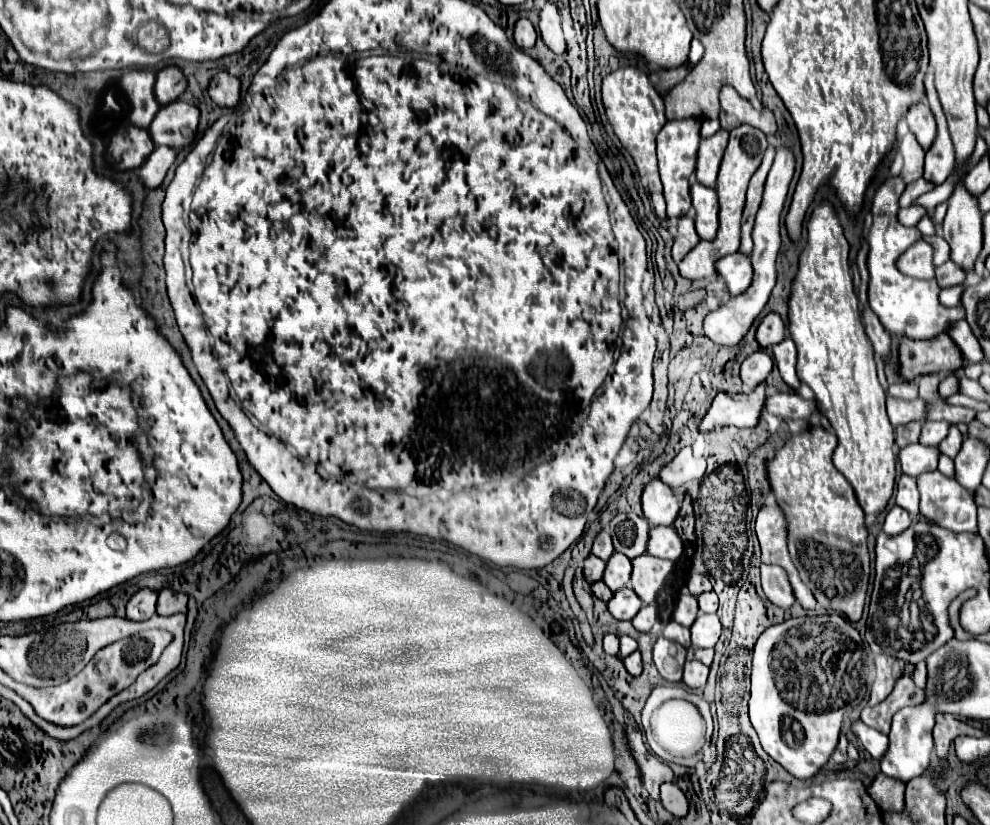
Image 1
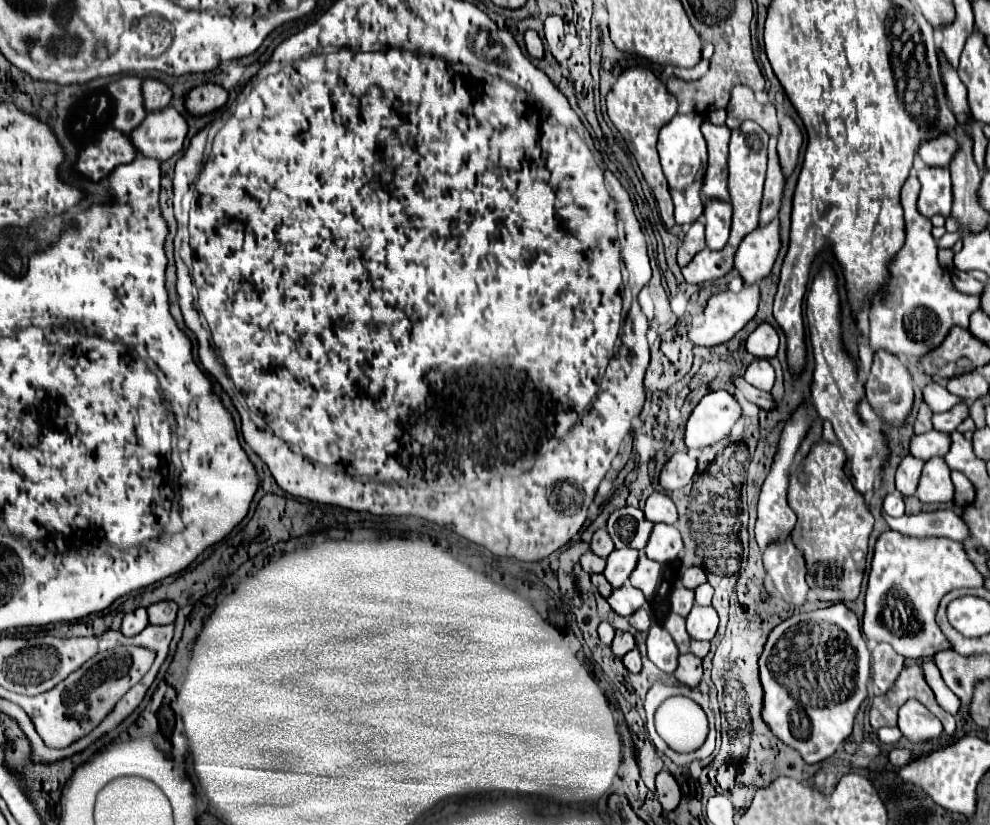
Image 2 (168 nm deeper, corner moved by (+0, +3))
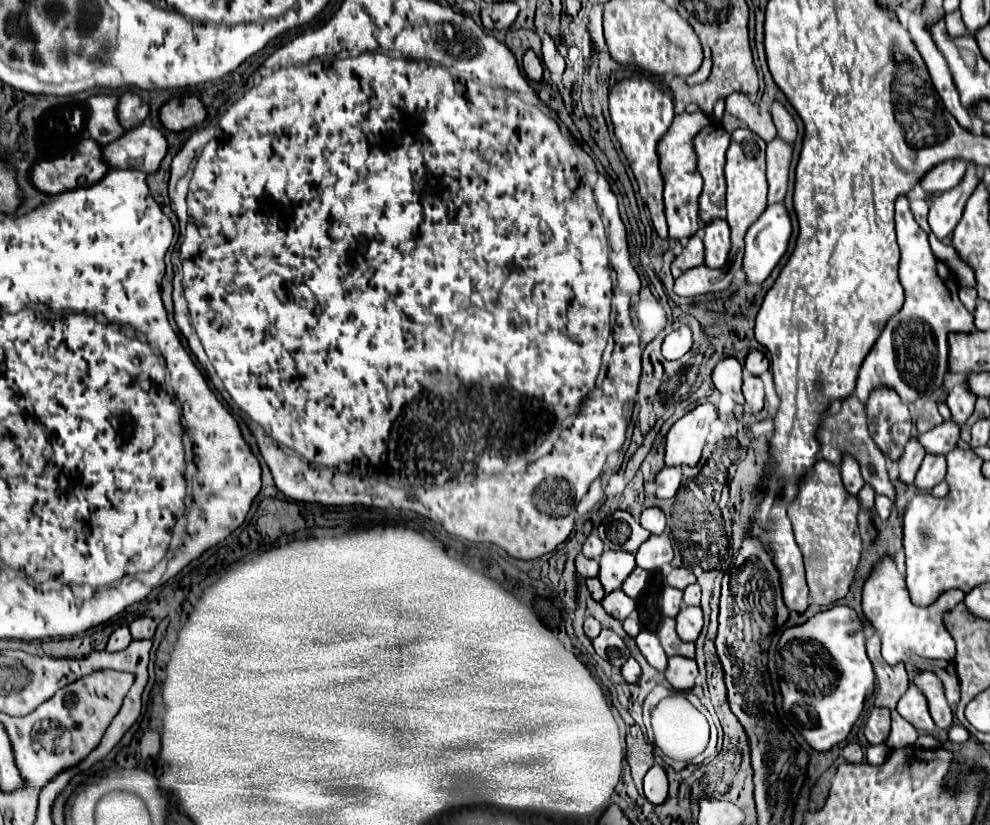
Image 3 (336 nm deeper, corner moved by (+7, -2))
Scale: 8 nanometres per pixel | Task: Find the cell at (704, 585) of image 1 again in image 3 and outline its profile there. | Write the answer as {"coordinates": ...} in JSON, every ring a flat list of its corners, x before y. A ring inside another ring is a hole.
{"coordinates":[[675,568,669,576,667,576,667,584,673,586,673,588,679,588,679,590,685,590,689,584,695,584,697,578,691,570,687,568]]}

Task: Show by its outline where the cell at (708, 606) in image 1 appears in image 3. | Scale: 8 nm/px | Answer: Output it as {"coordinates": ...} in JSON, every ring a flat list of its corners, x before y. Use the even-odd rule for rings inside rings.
{"coordinates":[[691,584,685,588,685,596,683,596,683,602,687,606,699,606,699,600,701,600,701,588,699,584]]}

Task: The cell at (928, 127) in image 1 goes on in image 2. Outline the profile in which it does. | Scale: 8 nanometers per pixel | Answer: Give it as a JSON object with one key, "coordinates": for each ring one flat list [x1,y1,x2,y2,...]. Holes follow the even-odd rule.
{"coordinates":[[942,135,942,139,934,139,934,143,922,143,918,155,928,167,948,167,958,149,960,143,954,137]]}

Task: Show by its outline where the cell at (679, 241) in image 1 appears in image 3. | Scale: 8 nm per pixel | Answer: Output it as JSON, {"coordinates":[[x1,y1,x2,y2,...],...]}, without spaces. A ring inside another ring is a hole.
{"coordinates":[[695,234,695,236,689,238,683,252,673,260,673,264,671,264,673,278,681,276,687,268,693,268,693,266,699,266,699,264,703,264,703,240]]}

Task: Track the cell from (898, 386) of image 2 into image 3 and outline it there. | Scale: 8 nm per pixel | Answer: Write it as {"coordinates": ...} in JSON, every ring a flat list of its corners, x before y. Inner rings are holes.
{"coordinates":[[879,384,867,398,865,414,871,438,891,462,897,462,911,436,907,404,899,400,899,394,893,388]]}

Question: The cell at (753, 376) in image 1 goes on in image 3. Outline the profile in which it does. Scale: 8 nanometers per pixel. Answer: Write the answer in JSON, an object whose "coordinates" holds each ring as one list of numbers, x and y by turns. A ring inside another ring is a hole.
{"coordinates":[[743,376,743,396,749,402,749,406,753,408,753,412,759,412,763,408,763,380,759,376]]}

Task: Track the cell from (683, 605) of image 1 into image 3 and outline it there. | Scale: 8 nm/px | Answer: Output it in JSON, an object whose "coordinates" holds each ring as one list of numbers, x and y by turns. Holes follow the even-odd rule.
{"coordinates":[[665,586,661,596,661,613,663,616,675,618,679,614,679,610,681,610,681,602,683,602,681,598,683,598,681,590]]}

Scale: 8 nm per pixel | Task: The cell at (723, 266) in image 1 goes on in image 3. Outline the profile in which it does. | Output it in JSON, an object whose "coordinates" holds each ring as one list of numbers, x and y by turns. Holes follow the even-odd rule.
{"coordinates":[[781,202,769,206,759,216,759,220,747,230,747,234,745,234,743,272,745,272,749,284,763,284,767,280,767,276,773,272,773,268,781,260,781,256,785,254,787,244,789,244,789,236,791,236,791,220,789,220,789,214,787,214,787,210]]}

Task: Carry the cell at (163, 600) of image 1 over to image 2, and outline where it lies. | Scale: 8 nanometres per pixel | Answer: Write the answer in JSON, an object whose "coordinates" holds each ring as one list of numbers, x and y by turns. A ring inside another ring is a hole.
{"coordinates":[[160,601,148,607,148,621,150,625,168,625,174,623,178,613,178,605,174,601]]}

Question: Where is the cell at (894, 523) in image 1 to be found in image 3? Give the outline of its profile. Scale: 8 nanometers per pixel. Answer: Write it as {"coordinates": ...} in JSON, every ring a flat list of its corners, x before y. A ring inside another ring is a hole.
{"coordinates":[[875,496,875,510,879,514,881,520,887,520,891,514,891,500,887,500,887,496]]}

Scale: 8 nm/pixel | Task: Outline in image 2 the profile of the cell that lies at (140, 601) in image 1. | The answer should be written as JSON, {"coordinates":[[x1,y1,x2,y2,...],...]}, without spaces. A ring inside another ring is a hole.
{"coordinates":[[136,609,136,611,132,611,132,613,128,613,128,615,124,617,120,631,122,631,126,637,134,637,134,635,138,635,138,631,142,631,146,625,148,625,146,609]]}

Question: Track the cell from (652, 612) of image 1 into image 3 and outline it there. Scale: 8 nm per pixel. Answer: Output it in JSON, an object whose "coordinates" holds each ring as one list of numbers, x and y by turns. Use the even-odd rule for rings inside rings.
{"coordinates":[[635,611,635,614,631,614,631,616,629,616,622,625,623,628,625,628,625,632,627,632,631,638,635,638,642,630,642,625,637,611]]}

